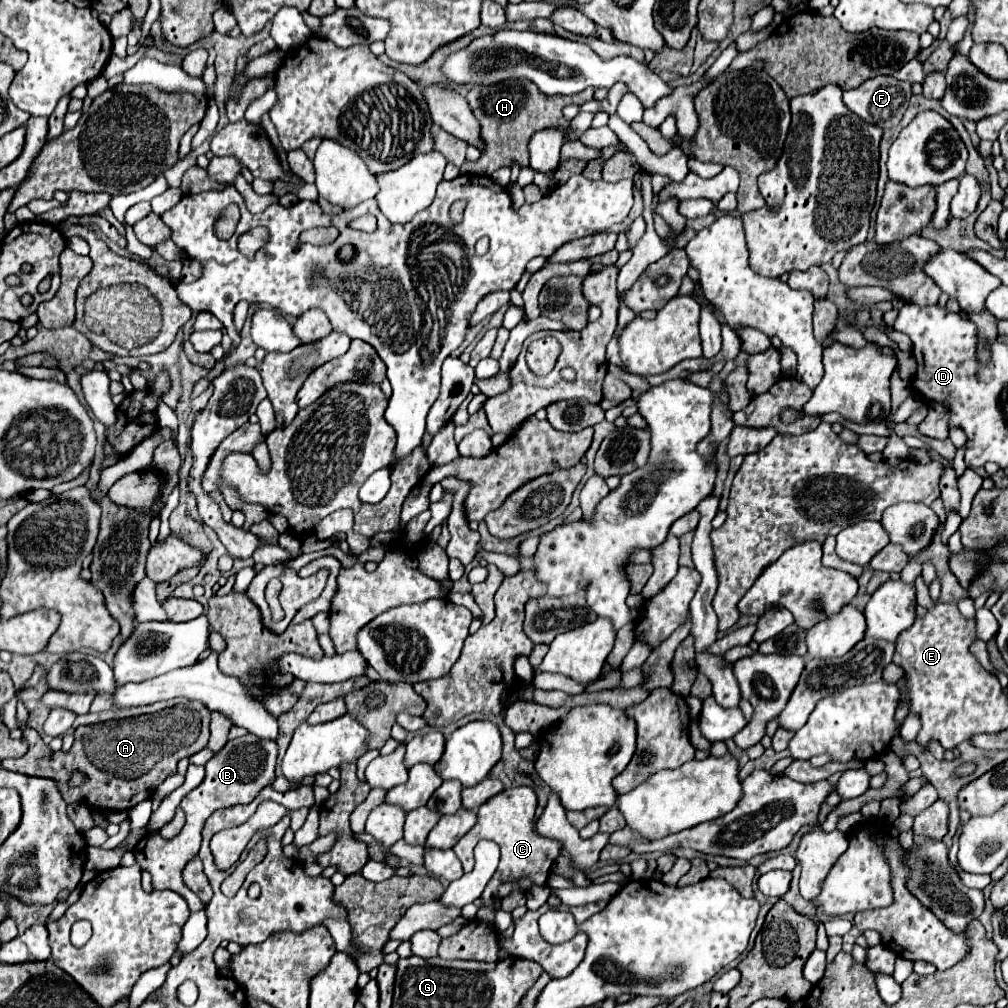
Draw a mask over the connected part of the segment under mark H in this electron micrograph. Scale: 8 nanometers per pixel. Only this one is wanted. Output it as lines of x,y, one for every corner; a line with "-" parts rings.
510,78
490,86
474,86
468,92
468,104
482,126
482,140
486,140
486,152
482,152
480,160
464,162
460,172
462,174
486,174
490,176
494,170
502,166
512,166
514,162
520,168
528,166
528,142
532,134
546,128
564,128
569,130
570,122
564,118
562,108
568,104
582,104
592,100
594,90
586,90
574,96
546,96
538,90
536,84
524,78

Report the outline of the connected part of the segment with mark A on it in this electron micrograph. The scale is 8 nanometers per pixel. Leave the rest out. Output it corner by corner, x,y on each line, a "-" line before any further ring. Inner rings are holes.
182,702
174,708
166,708
156,714
104,722
94,726
80,726
74,732
74,746
70,752
54,752
42,742
40,734
32,728
23,730
30,742
26,756
16,760
2,760
2,768
20,772
26,776
50,778
58,782
58,790
66,804
88,804
102,810
130,810
138,802
154,796
156,788
172,774
182,758
190,758
208,744
210,712
198,702
-
82,772
88,782
80,786
68,786
70,774

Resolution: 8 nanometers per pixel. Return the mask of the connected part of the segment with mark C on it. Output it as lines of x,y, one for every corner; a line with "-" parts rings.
530,786
508,788
502,794
496,794
486,804
480,806
476,826
468,834
464,834
456,842
456,846
452,848
456,852
456,856
460,858
464,872
470,872
472,866
474,866
472,850
480,840
486,838
486,840
492,840
500,846
500,854
502,854
500,864
498,864
498,870
496,870
492,882
488,884
486,892
482,894
482,900
486,902
486,906
482,906
478,910
476,918
490,920
490,924
494,924
494,910
488,904
496,902
496,900
502,900
512,890
528,890
532,884
544,884
552,864
560,856
562,844
554,838
544,838
536,832
536,824
534,824
536,806
538,806
538,798
536,798
536,792

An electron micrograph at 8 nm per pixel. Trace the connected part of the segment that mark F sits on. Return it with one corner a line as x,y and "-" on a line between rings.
894,76
870,78
862,86
844,92
844,104
862,120
880,128
894,128
902,120
912,96
912,84

